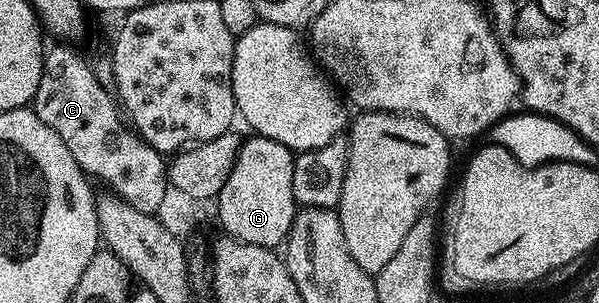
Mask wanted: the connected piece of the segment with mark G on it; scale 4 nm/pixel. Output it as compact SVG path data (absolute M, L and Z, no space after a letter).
M250 135L250 140L246 139L244 143L241 145L241 150L237 155L237 161L235 162L235 166L231 170L231 174L227 178L227 182L223 186L223 190L219 195L215 197L215 205L217 204L217 216L221 219L221 224L226 228L228 235L235 240L242 240L244 244L254 244L255 246L263 246L264 248L272 248L274 250L280 249L282 245L284 245L285 241L289 238L289 231L291 230L291 226L293 225L293 219L295 218L295 214L297 213L297 209L299 207L297 203L297 199L295 198L295 194L291 190L291 174L293 173L293 157L294 153L290 151L285 145L281 145L277 141L273 141L269 137L263 137L260 135Z

